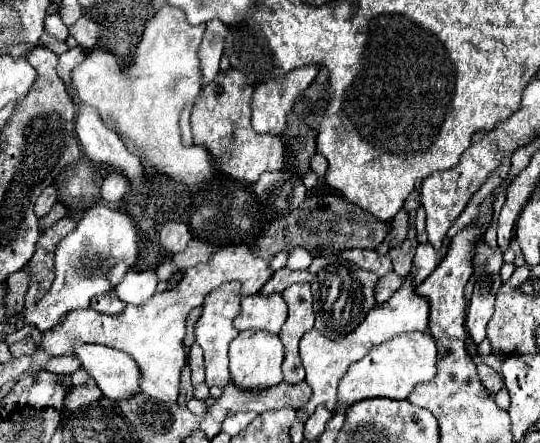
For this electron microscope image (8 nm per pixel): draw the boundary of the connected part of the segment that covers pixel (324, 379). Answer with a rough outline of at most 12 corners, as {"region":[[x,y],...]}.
{"region":[[412,274],[340,340],[310,330],[300,358],[316,406],[336,406],[338,382],[372,346],[424,332],[428,298]]}

